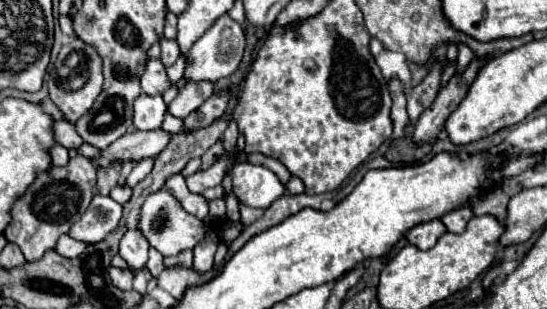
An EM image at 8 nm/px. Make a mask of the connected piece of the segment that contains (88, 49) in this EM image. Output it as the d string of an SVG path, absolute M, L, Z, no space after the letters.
M73 40L69 44L73 50L83 52L89 58L89 80L79 90L65 90L57 84L55 76L49 76L49 94L51 100L57 104L57 108L63 112L63 116L69 122L77 122L95 102L103 88L103 60L99 54L95 54L95 48L91 44L85 44L83 40Z

